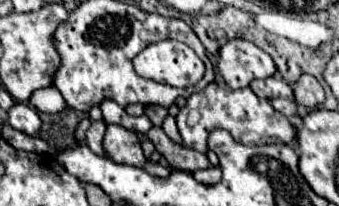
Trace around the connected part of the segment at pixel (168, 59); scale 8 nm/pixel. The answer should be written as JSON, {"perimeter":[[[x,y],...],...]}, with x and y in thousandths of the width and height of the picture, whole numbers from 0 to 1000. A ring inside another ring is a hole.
{"perimeter":[[[481,194],[434,218],[398,286],[404,364],[510,422],[563,422],[599,383],[605,316],[546,209]]]}

